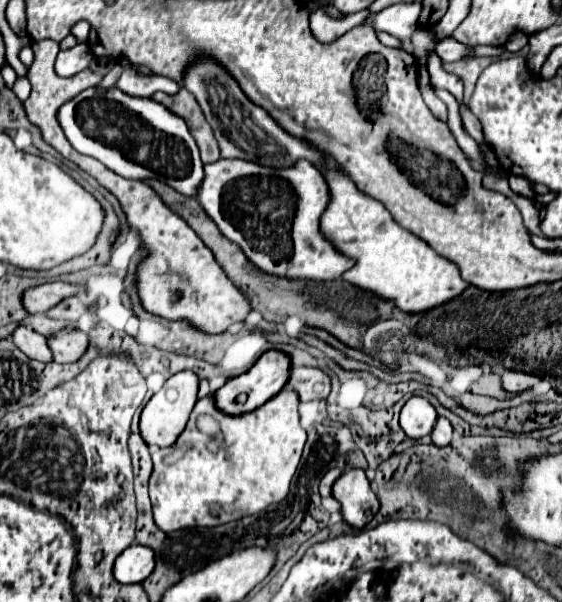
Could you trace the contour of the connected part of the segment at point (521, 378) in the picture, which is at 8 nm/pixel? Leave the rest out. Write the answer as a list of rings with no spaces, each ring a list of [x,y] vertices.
[[[507,369],[507,371],[503,373],[503,387],[505,387],[507,391],[513,391],[513,393],[525,391],[525,389],[533,387],[533,385],[539,383],[539,381],[541,381],[539,375],[525,373],[525,371],[511,371],[511,369]]]

